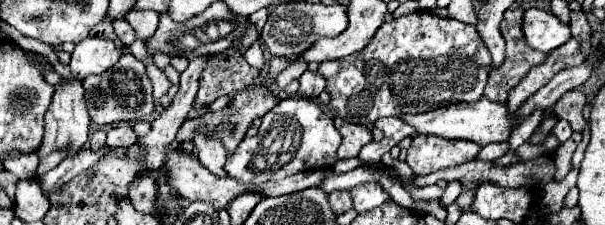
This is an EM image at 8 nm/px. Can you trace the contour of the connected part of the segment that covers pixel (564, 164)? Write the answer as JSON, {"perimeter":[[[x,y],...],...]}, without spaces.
{"perimeter":[[[574,133],[566,143],[562,143],[556,149],[556,153],[554,153],[554,163],[556,163],[556,175],[554,175],[554,179],[556,181],[562,181],[568,175],[568,171],[572,169],[572,155],[574,155],[574,151],[576,151],[576,147],[578,147],[580,141],[582,141],[582,135]]]}

